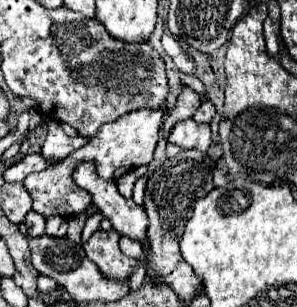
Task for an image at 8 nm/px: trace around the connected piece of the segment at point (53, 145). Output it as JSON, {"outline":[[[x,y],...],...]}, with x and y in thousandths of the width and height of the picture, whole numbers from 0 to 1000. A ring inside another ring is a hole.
{"outline":[[[162,394],[162,446],[141,472],[141,505],[148,511],[229,511],[242,492],[269,485],[276,466],[296,466],[296,446],[276,440],[249,440],[229,446],[195,394]]]}

